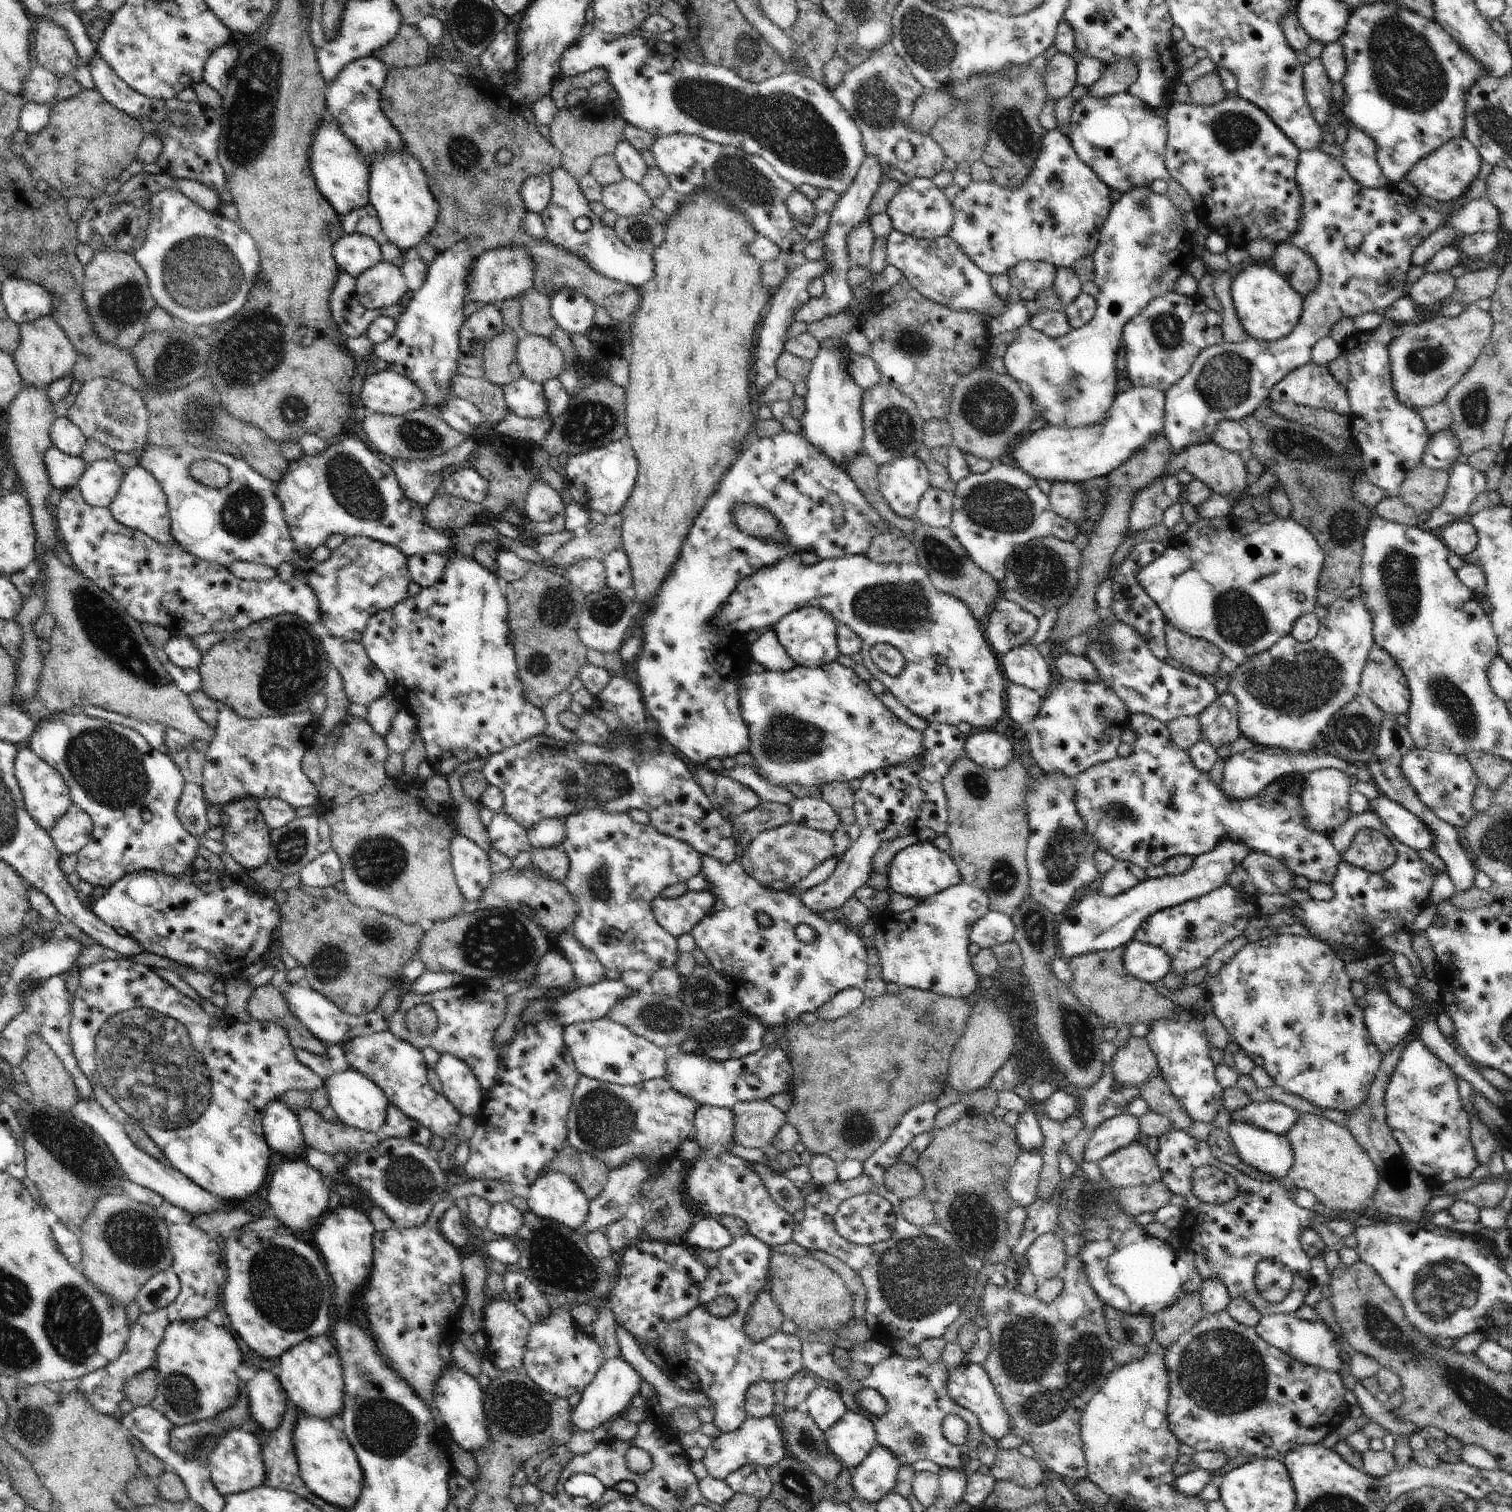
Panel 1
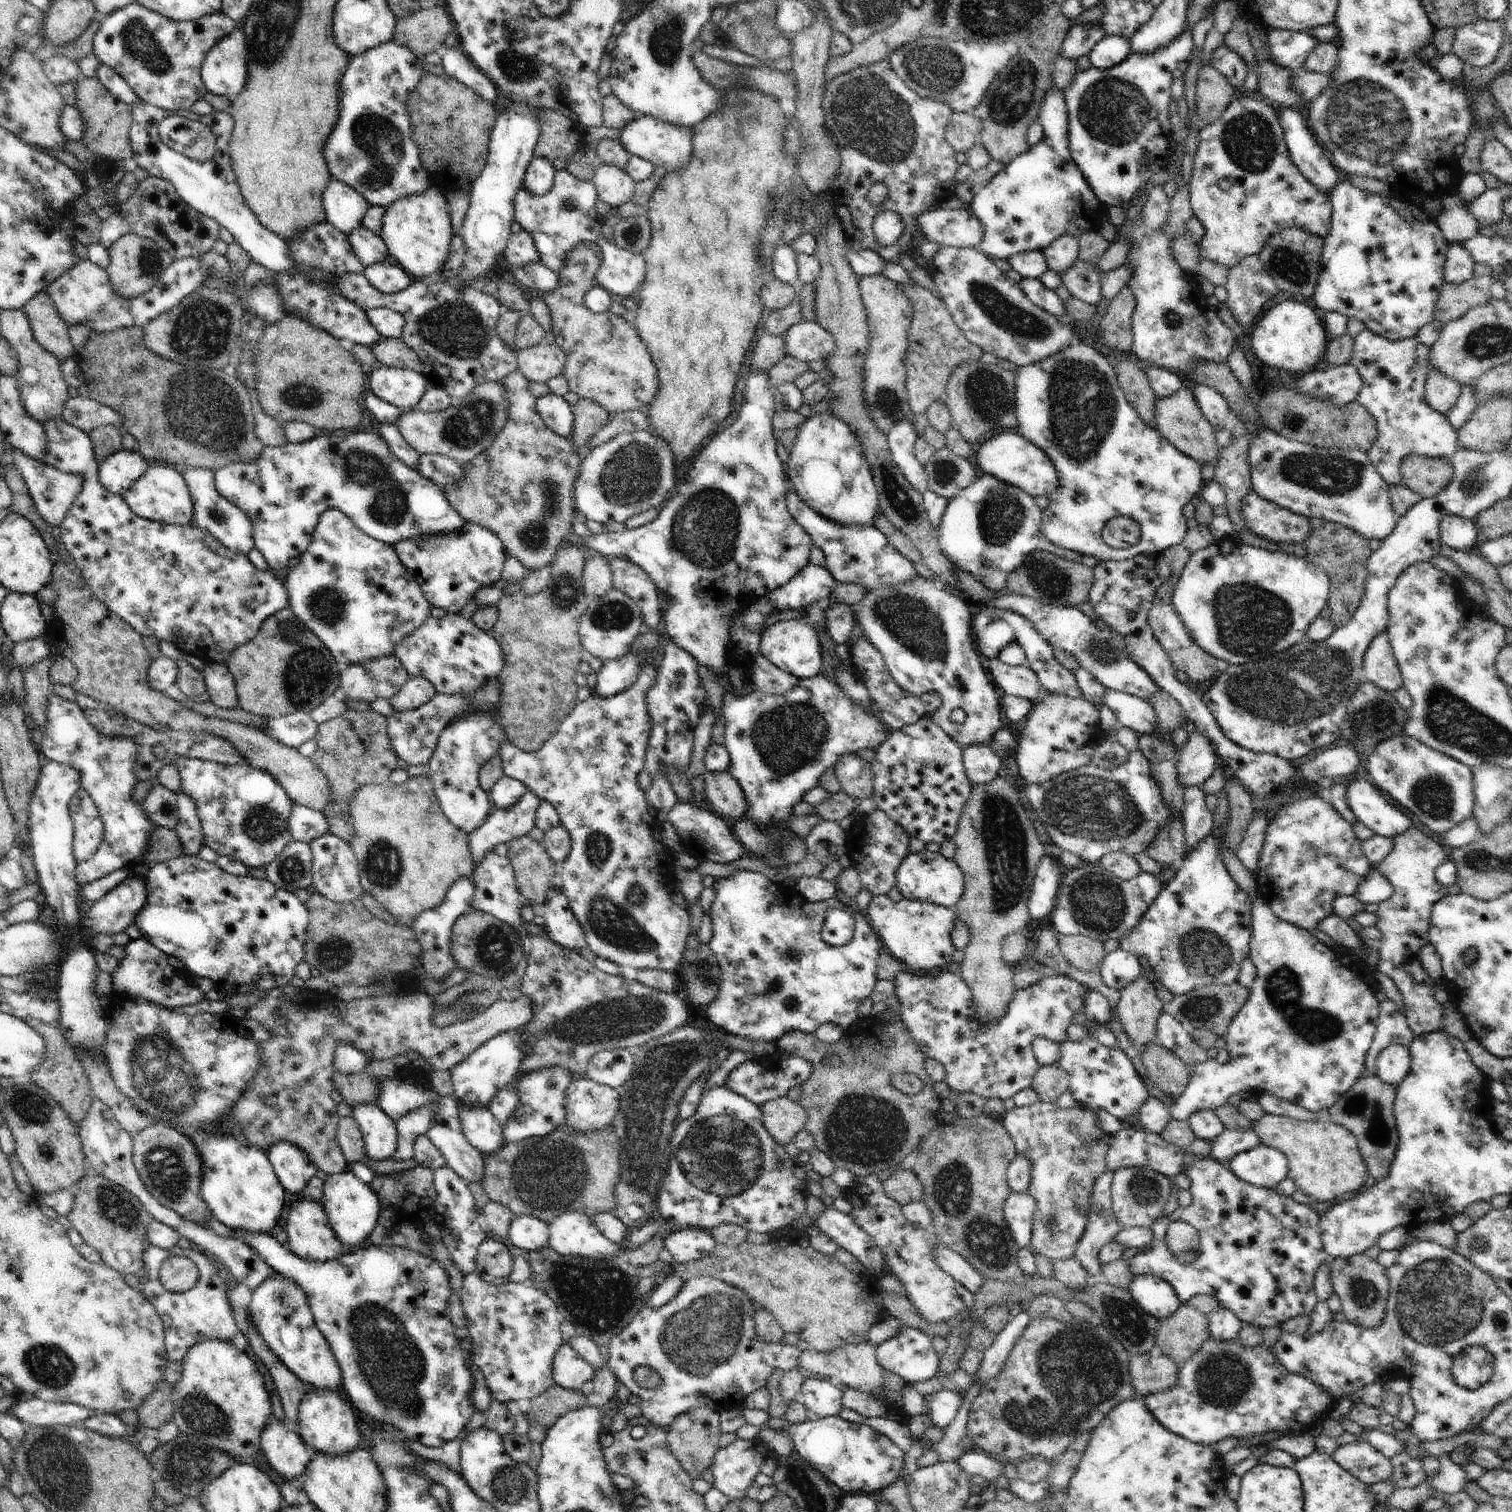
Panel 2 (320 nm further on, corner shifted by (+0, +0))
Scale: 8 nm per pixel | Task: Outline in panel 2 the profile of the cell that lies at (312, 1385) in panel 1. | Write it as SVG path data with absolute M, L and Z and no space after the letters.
M310 1385L306 1396L300 1402L298 1425L301 1431L299 1436L306 1444L314 1446L317 1452L328 1452L330 1456L350 1454L358 1449L362 1440L363 1431L359 1416L342 1390L321 1390Z

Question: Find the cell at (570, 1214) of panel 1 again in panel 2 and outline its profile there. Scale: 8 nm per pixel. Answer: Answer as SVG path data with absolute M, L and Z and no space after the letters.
M582 1210L564 1212L557 1215L552 1222L548 1223L548 1246L556 1250L562 1256L582 1256L582 1258L594 1258L594 1260L604 1260L604 1258L614 1258L616 1254L623 1254L622 1246L613 1245L606 1236L598 1231L594 1225L592 1217L586 1216Z

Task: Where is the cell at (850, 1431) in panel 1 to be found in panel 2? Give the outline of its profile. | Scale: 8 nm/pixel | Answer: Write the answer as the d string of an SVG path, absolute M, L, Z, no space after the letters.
M838 1415L815 1417L811 1422L791 1425L778 1432L787 1432L790 1440L794 1442L796 1456L806 1460L840 1490L851 1494L864 1492L878 1496L883 1489L899 1478L904 1467L904 1450L896 1446L890 1438L866 1424L847 1422Z

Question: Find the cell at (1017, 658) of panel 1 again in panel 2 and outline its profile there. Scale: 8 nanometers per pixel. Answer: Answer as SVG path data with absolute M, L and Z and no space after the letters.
M997 657L988 664L988 669L1001 694L1037 702L1038 692L1041 692L1042 687L1036 672L1026 663L1021 666L1008 666Z

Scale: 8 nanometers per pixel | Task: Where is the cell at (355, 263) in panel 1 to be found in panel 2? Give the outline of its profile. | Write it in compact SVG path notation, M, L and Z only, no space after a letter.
M360 226L353 232L350 232L348 242L350 242L356 258L362 262L362 266L365 268L385 261L389 254L384 240L364 226Z

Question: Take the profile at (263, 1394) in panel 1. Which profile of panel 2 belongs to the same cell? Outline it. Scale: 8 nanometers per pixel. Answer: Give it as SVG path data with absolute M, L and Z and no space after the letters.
M285 1420L267 1422L260 1436L260 1446L278 1474L300 1484L312 1454L308 1454L299 1434L294 1433Z

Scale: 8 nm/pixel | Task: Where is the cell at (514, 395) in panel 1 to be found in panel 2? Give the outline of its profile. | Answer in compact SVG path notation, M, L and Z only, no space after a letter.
M549 392L546 396L537 398L535 408L547 428L558 436L570 439L574 428L573 406L563 397Z

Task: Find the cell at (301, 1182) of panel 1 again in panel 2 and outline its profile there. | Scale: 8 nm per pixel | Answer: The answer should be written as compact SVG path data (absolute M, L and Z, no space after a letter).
M294 1200L290 1204L288 1219L286 1220L285 1232L287 1233L289 1249L296 1256L302 1256L304 1260L338 1260L343 1256L344 1250L342 1244L338 1242L334 1230L329 1227L329 1221L324 1213L321 1203L314 1200Z

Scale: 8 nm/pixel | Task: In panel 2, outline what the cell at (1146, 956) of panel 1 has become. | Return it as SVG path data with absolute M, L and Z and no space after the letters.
M1123 949L1107 954L1098 969L1102 982L1110 988L1122 991L1143 974L1139 959Z

